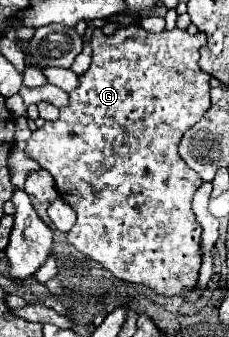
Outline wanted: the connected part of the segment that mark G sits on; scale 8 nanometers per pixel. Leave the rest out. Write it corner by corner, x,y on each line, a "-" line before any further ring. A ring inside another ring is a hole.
142,26
118,28
112,36
104,36
102,30
96,28
94,34
92,34
90,44
92,44
92,50
94,50
92,52
92,64
90,64
90,70
80,76
80,86
74,92
70,92
70,106
60,108
60,118
58,120
46,122
42,128
32,132
32,136
28,140
28,146
26,146
26,154
30,158
34,158
42,168
46,168
52,174
62,200
66,200
74,208
78,220
72,226
72,230
66,234
66,238
72,246
76,246
88,258
100,262
106,270
114,272
114,276
124,280
124,282
144,284
160,296
176,296
184,288
194,288
196,286
200,264
202,264
200,252
198,252
200,250
202,228
196,222
196,216
192,212
192,196
202,186
202,178
184,164
184,160
178,154
178,144
180,144
182,134
188,128
192,128
210,106
210,86
208,86
208,82
210,82
212,76
204,74
198,66
200,48
206,44
206,36
202,32
192,36
186,30
178,30
178,28
164,30
160,34
150,34

